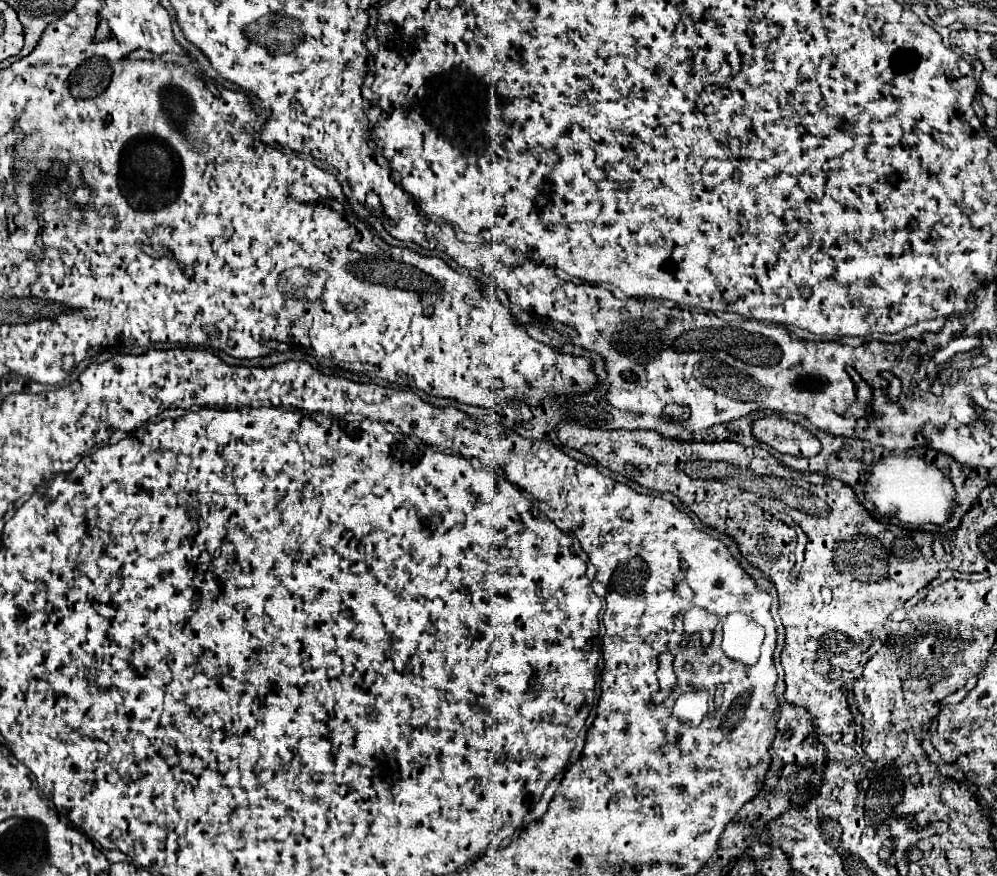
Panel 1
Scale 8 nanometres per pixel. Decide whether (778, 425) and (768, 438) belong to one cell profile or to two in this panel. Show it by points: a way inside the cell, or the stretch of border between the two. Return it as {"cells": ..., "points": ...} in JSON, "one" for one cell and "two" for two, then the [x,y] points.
{"cells":"one","points":[[768,437]]}

